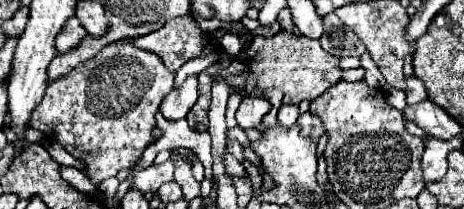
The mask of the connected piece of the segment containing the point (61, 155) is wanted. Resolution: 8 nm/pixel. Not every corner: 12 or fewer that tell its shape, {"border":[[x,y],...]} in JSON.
{"border":[[52,143],[52,159],[64,167],[84,169],[82,161],[72,157],[60,143]]}

